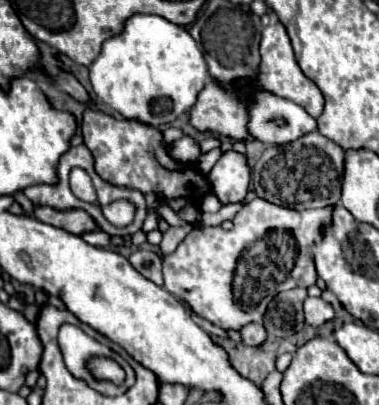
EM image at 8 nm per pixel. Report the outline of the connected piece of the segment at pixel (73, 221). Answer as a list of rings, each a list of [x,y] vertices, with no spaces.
[[[36,207],[34,209],[34,217],[42,223],[48,223],[52,227],[64,229],[72,235],[82,235],[86,231],[94,231],[98,229],[98,225],[94,223],[94,219],[82,211],[82,209],[72,209],[72,211],[56,211],[50,207]]]

